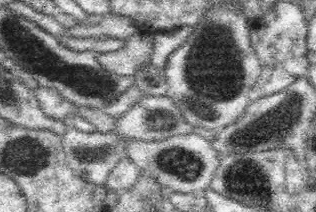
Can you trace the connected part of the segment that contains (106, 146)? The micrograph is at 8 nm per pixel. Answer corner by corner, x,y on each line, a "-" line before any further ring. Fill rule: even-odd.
67,126
65,132
61,132
61,138
67,164
77,176
93,186
105,186
111,168
121,156
129,154
123,144
117,144
115,134
83,132

